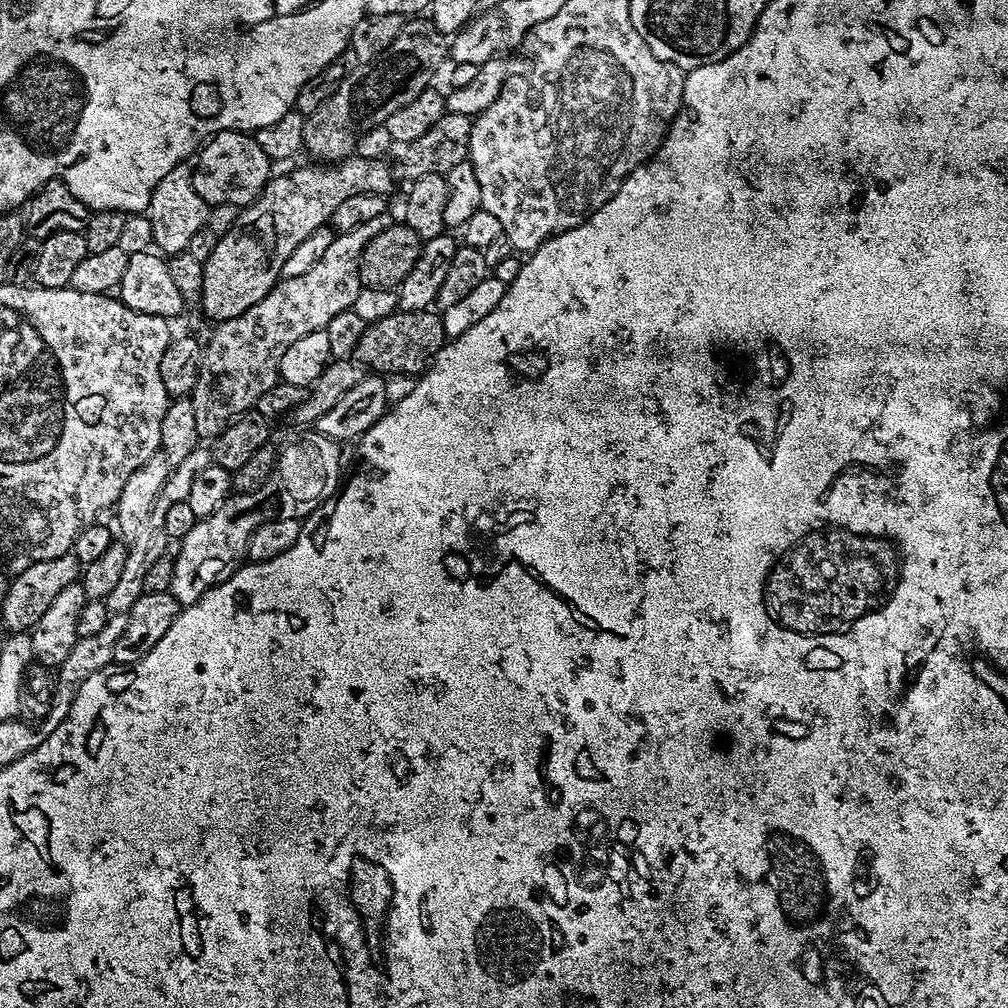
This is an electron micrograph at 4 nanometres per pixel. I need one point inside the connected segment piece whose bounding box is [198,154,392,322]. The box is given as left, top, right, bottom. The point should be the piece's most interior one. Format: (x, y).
(246, 264)

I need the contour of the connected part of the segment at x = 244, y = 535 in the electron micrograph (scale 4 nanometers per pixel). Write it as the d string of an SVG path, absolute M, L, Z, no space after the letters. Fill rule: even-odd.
M236 492L228 496L214 514L196 519L190 532L179 539L180 549L174 552L167 592L181 606L196 604L206 589L228 580L241 567L248 554L250 534L266 516L260 509L264 502L258 497L256 492Z

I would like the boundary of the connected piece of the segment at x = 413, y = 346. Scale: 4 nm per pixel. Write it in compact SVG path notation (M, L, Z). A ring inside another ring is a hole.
M436 310L426 312L391 312L386 318L367 325L365 332L358 339L354 353L357 364L376 374L389 374L399 368L409 368L415 374L423 373L431 364L438 350L443 348L446 337L440 321L441 313Z

